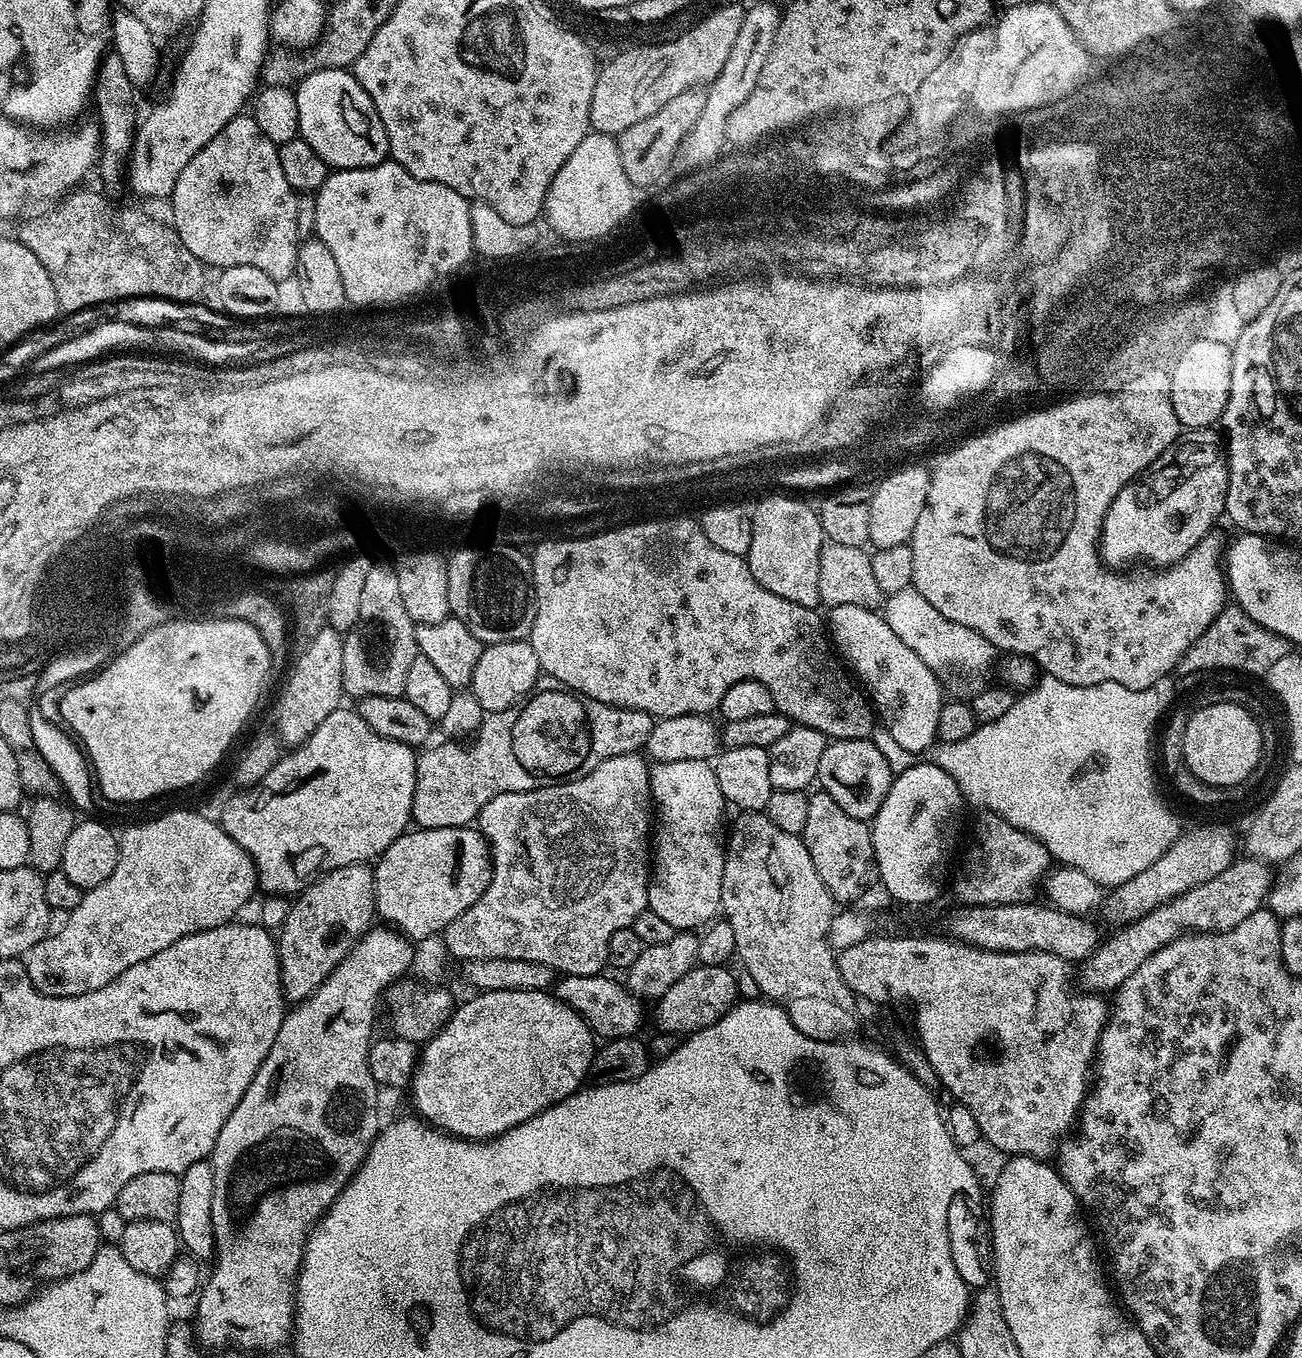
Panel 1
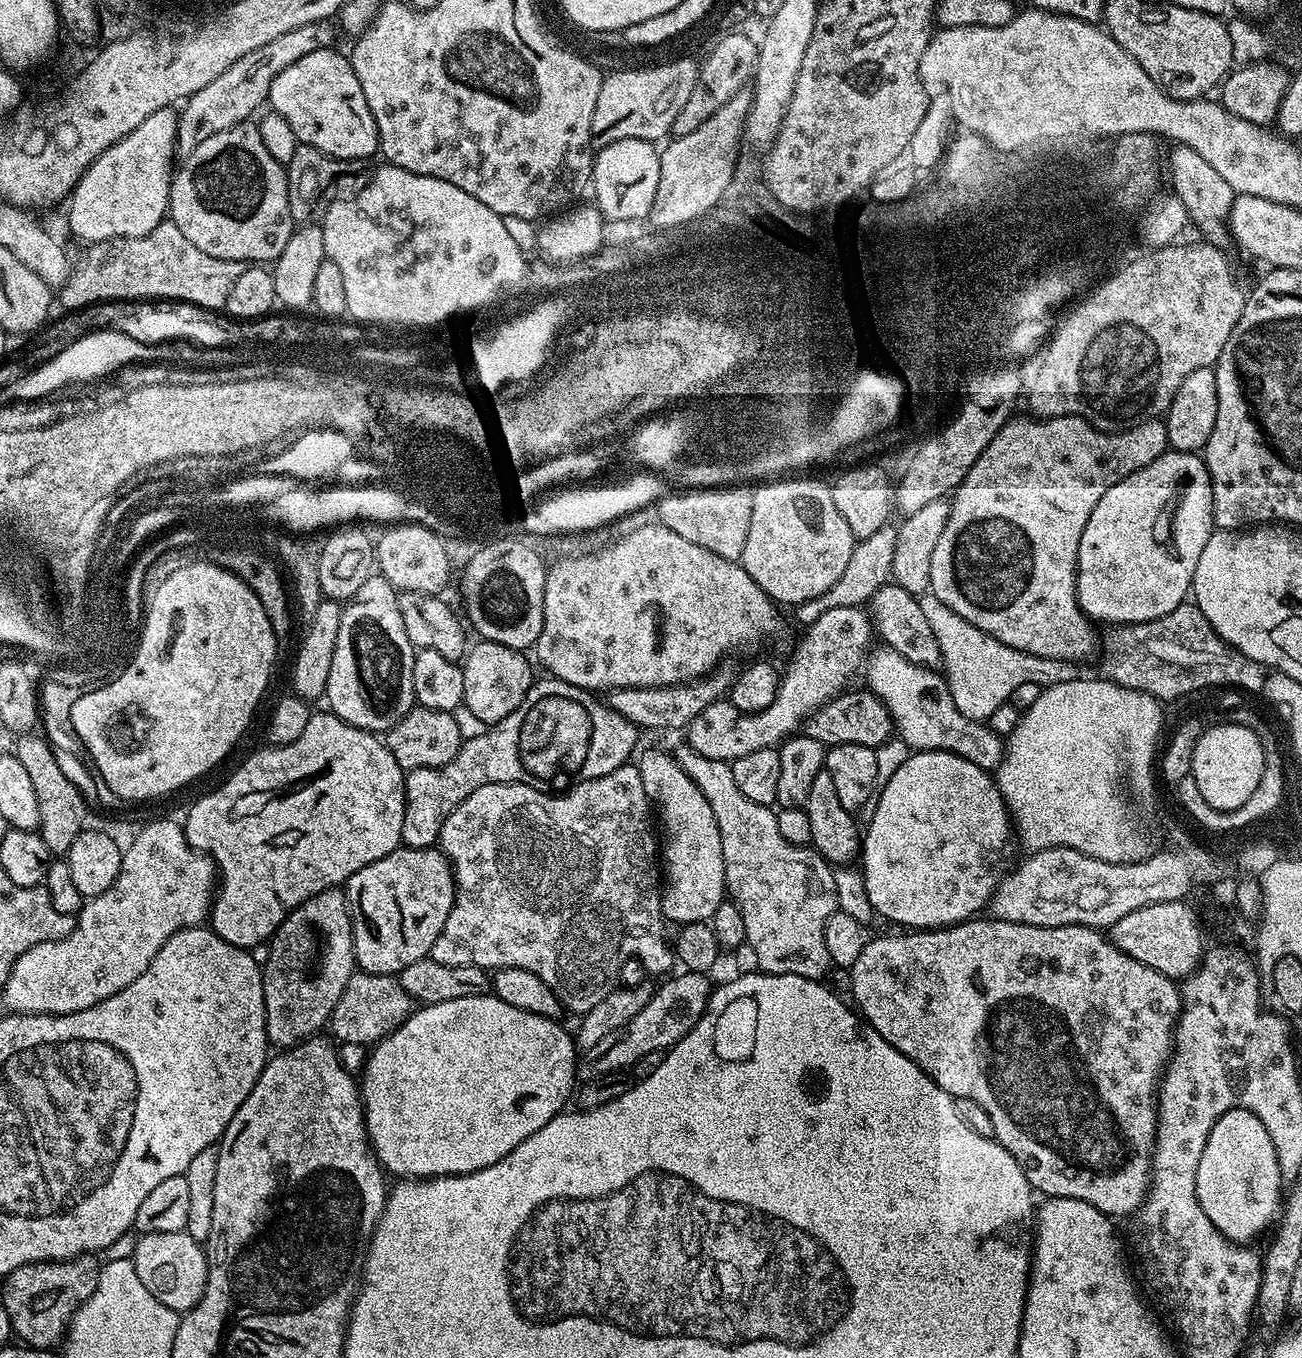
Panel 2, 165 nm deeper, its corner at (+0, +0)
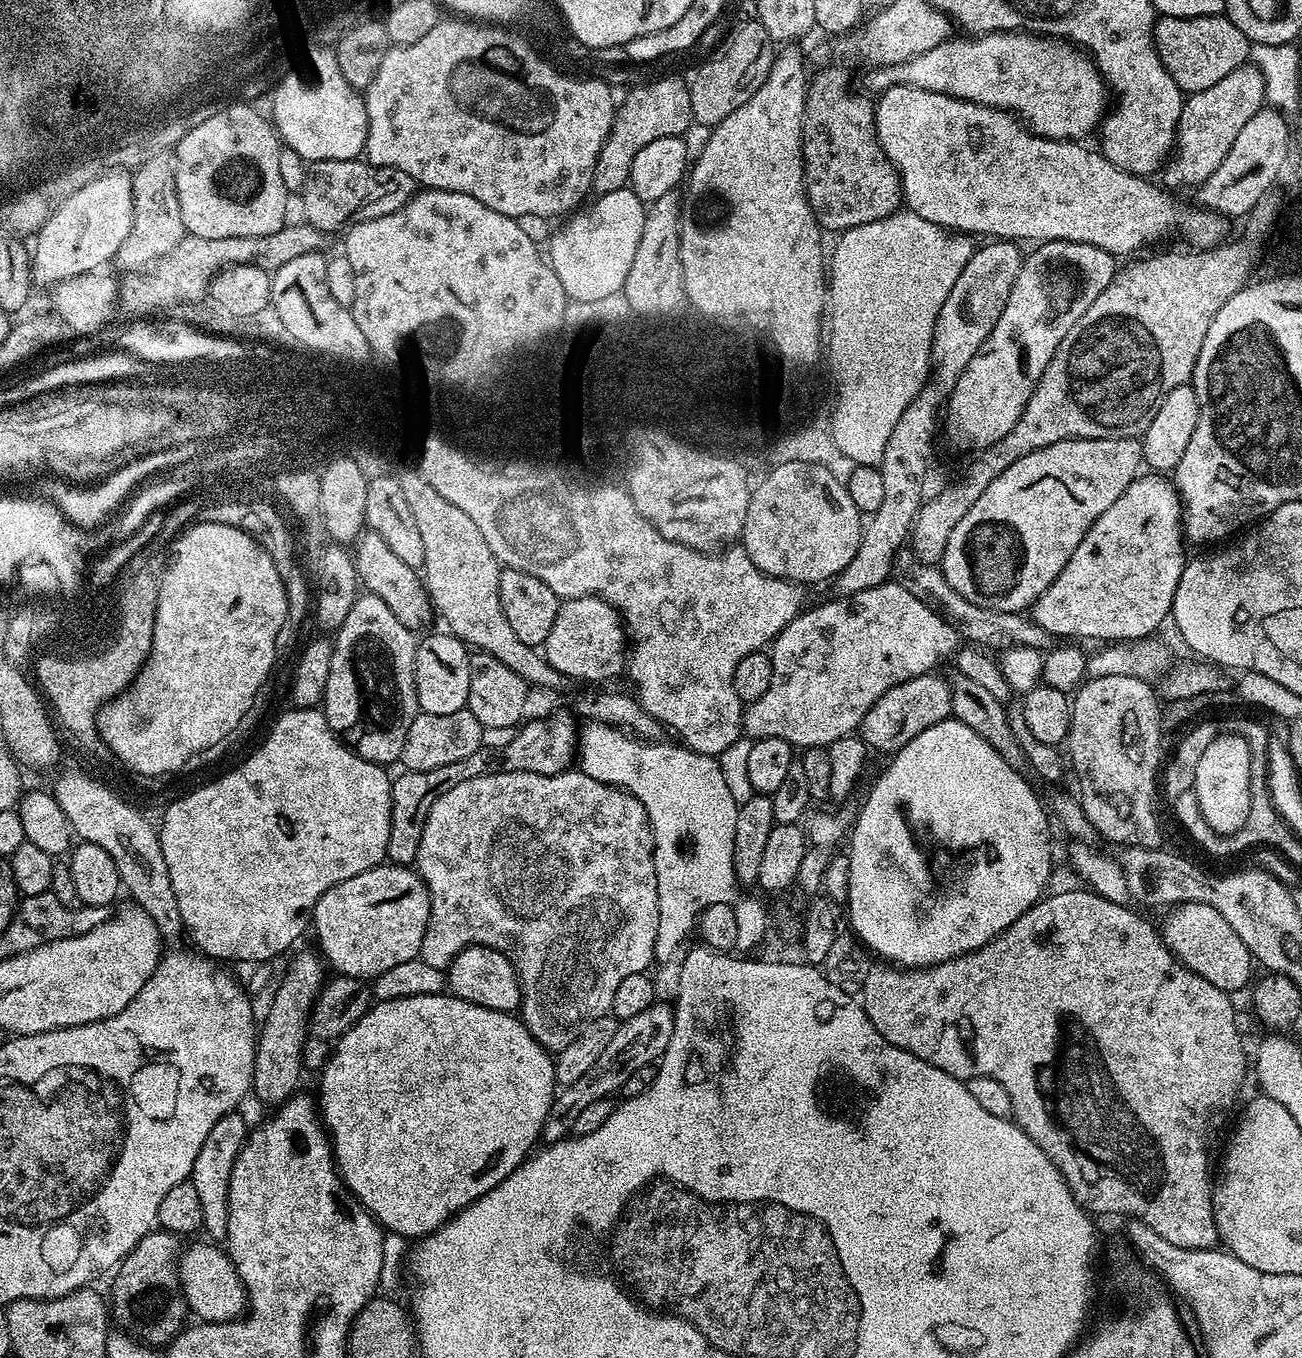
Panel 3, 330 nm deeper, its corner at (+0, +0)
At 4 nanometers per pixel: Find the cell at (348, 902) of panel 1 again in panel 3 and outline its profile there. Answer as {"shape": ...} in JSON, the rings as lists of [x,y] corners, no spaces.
{"shape":[[[315,951],[300,952],[292,960],[288,973],[279,977],[272,996],[272,1005],[268,1008],[268,1017],[263,1017],[258,1028],[252,1092],[264,1104],[279,1106],[285,1104],[291,1096],[297,1095],[300,1084],[300,1072],[305,1071],[302,1062],[302,1046],[310,1035],[310,1017],[312,1003],[326,983],[325,965]]]}

